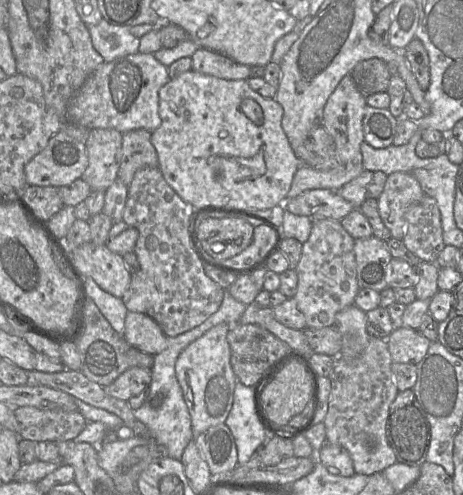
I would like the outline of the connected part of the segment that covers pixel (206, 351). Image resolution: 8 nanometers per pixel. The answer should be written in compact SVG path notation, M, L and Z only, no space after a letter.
M226 323L212 327L201 337L190 343L180 353L175 364L176 377L191 417L194 439L210 427L225 423L232 408L237 378L230 363L230 346L227 341L227 333L230 328L231 326Z

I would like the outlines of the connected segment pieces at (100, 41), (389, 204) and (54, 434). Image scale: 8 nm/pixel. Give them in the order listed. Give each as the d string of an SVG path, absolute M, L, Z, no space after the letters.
M102 19L98 24L88 26L88 31L94 49L100 54L105 62L110 62L117 58L139 52L140 38L131 34L130 27L115 26Z
M394 172L387 176L383 192L378 200L378 212L391 233L402 239L405 234L405 213L424 197L420 183L410 173Z
M32 406L13 410L20 425L19 438L36 442L73 440L88 422L79 411L44 410Z

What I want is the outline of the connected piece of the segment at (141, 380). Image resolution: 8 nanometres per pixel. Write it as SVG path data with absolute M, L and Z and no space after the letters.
M132 367L124 371L110 385L104 387L107 394L112 397L128 401L149 387L152 370L145 367Z

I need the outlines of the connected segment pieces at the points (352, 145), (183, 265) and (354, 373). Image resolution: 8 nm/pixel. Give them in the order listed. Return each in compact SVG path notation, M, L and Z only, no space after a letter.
M352 75L344 76L324 106L321 123L334 140L337 166L331 170L321 171L300 165L293 177L288 198L294 198L311 189L338 190L364 171L360 146L364 141L363 117L366 105L366 98L358 90Z
M159 167L139 169L128 185L128 196L123 211L123 221L139 232L134 251L139 270L131 273L129 288L122 296L128 311L139 312L154 319L166 336L178 336L202 324L220 307L225 290L209 278L197 257L189 237L194 207L185 202L166 182Z
M370 336L369 343L360 356L354 359L334 358L334 367L328 377L331 391L328 410L323 421L326 428L326 442L343 447L353 461L355 473L372 475L382 472L397 462L395 453L387 440L387 418L389 409L399 390L391 371L392 357L385 339Z

